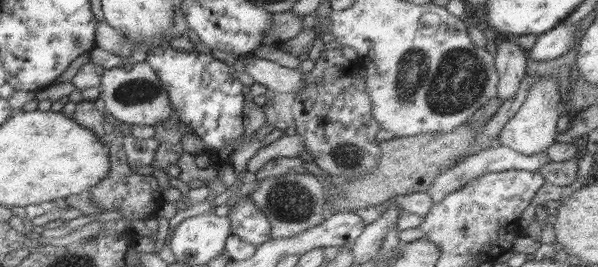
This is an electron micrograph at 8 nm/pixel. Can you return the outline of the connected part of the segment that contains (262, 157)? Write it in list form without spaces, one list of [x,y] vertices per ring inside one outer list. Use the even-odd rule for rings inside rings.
[[[300,133],[293,136],[284,135],[258,150],[255,156],[248,160],[246,169],[250,176],[255,178],[254,175],[258,173],[258,170],[271,160],[280,157],[296,158],[302,152],[306,152],[306,143],[304,143],[304,137]]]

